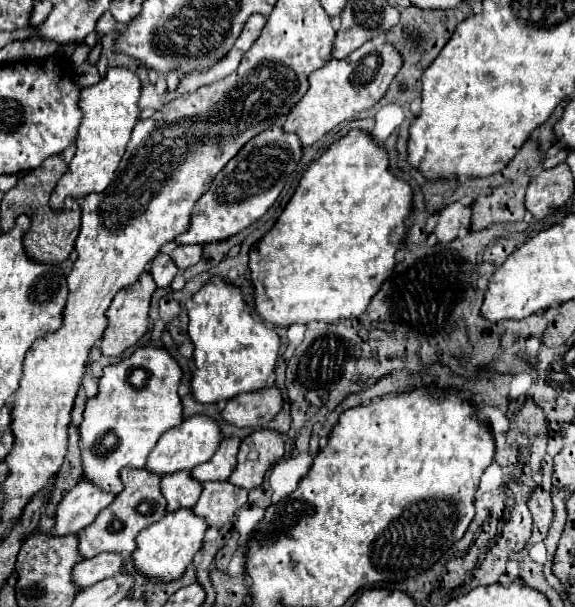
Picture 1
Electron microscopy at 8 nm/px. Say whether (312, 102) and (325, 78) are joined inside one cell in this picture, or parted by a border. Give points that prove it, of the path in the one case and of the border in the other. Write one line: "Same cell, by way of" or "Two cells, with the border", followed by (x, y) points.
Same cell, by way of (317, 90)

